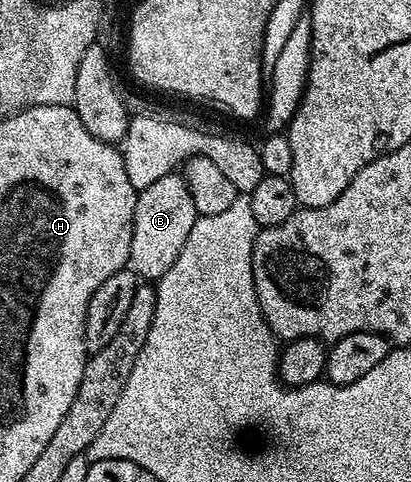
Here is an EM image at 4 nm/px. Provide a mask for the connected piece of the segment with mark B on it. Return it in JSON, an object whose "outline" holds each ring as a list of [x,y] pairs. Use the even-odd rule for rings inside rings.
{"outline":[[[180,174],[159,177],[155,185],[147,185],[147,189],[137,192],[128,262],[133,274],[145,281],[161,279],[175,265],[175,257],[179,257],[179,249],[187,242],[197,216],[195,202]]]}

